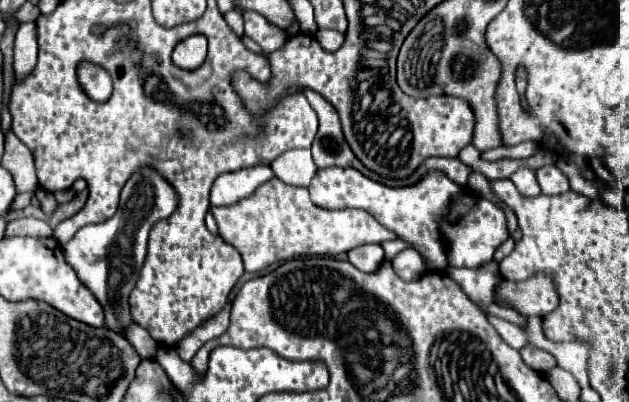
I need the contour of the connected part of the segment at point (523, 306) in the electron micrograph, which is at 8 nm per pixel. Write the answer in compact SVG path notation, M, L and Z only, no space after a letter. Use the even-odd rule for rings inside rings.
M536 275L530 281L522 281L522 283L502 279L496 285L494 293L498 297L498 305L512 307L526 317L528 315L542 317L558 305L558 295L554 291L550 277L542 277L542 275Z

